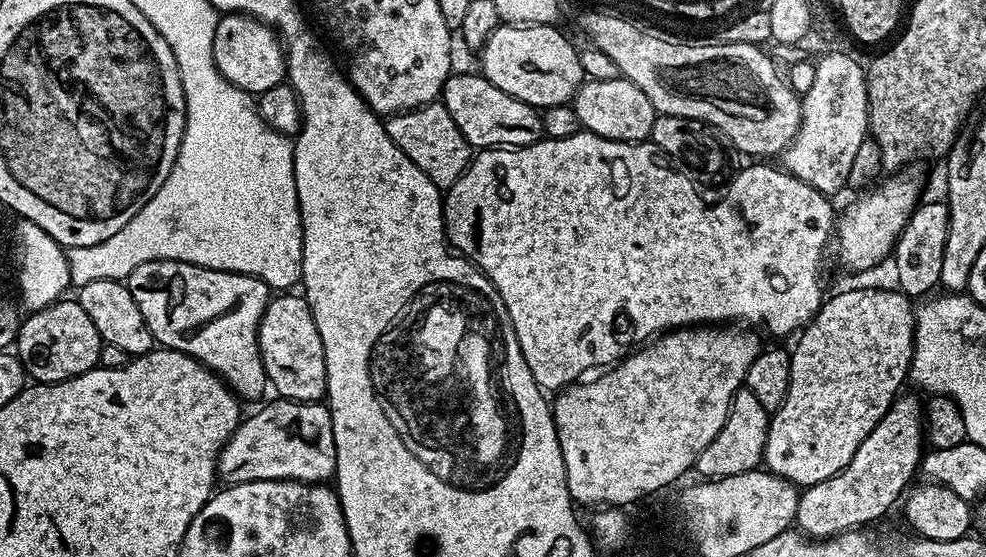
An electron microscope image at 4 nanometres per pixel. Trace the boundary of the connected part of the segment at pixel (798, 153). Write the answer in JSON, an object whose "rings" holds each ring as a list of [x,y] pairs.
{"rings":[[[828,52],[815,63],[814,83],[801,97],[800,126],[792,143],[782,153],[782,167],[794,178],[814,186],[822,195],[832,198],[835,192],[845,191],[850,166],[857,157],[858,146],[870,136],[868,131],[868,83],[867,73],[861,61],[854,61],[842,53]]]}

